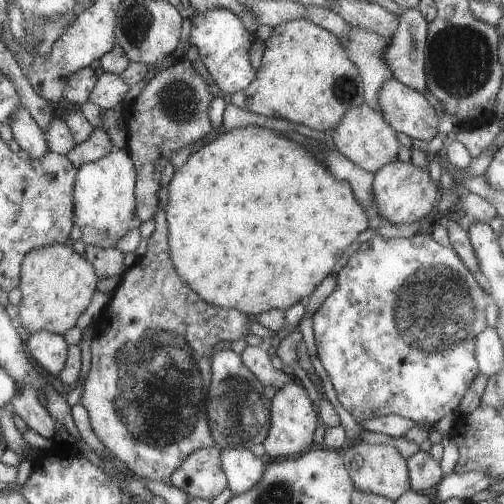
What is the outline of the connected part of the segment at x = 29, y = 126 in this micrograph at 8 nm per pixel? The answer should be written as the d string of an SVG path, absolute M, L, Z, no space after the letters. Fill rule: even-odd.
M21 107L11 118L12 138L19 148L28 153L29 160L39 160L48 152L46 135L29 112Z

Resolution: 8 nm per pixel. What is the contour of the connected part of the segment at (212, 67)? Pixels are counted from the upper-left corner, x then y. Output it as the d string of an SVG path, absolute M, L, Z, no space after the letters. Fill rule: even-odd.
M213 8L194 14L189 32L190 44L197 48L201 64L209 71L211 80L224 94L233 95L243 91L255 78L256 69L249 61L249 49L253 35L249 34L245 26L233 12L223 8Z

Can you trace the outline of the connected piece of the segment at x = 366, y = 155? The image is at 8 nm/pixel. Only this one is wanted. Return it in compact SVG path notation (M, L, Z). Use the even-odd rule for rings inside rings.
M367 104L348 108L341 122L328 132L336 150L348 160L371 174L379 171L383 166L397 161L397 138L391 126L385 122L380 112L371 110Z

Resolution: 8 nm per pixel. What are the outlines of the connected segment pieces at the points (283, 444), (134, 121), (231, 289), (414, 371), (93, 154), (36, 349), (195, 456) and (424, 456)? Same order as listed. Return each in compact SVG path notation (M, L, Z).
M293 379L283 384L272 398L271 412L272 426L269 428L268 438L265 438L263 443L267 456L274 460L281 460L305 452L311 446L313 430L317 428L317 412L309 402L305 390L299 384L295 384Z
M177 60L171 66L155 73L129 96L117 113L123 119L126 130L126 151L136 168L136 212L141 221L151 219L157 210L157 180L163 166L175 150L189 142L205 137L211 130L207 118L209 102L213 100L209 86L197 74L195 66L185 60Z
M257 126L235 128L227 132L219 132L214 140L192 152L187 160L181 164L167 184L167 203L163 207L165 222L168 224L169 258L173 263L173 270L177 276L193 290L203 302L225 309L241 311L241 314L251 314L254 317L265 310L288 310L289 306L300 302L303 296L310 296L315 286L331 272L337 258L343 250L355 240L359 232L367 228L367 218L360 204L353 198L352 188L345 180L337 180L313 154L309 154L303 146L288 140L278 132Z
M417 233L411 238L391 238L383 240L375 235L366 242L359 244L357 250L349 255L349 260L341 266L341 270L335 275L335 288L325 298L323 304L311 316L313 328L313 341L316 347L316 356L321 363L341 407L355 420L368 420L387 415L397 415L405 420L411 420L421 426L429 426L437 422L439 418L453 412L471 384L471 380L477 376L475 364L475 336L485 328L485 316L483 308L489 302L487 292L479 288L479 284L473 280L469 270L461 264L460 258L452 248L443 248L439 243L431 239L429 233Z
M101 125L98 128L93 128L93 132L87 136L87 140L74 144L73 148L67 152L66 158L77 169L81 164L94 162L114 150L107 130Z
M41 330L41 332L27 335L25 346L27 346L29 356L47 374L58 376L64 368L68 356L68 346L62 336Z
M215 446L193 450L177 466L169 484L183 491L189 498L211 502L227 487L219 454L221 452Z
M418 450L407 458L409 468L409 480L411 489L415 492L429 491L429 488L441 481L443 474L439 470L439 464L429 456L429 452Z

